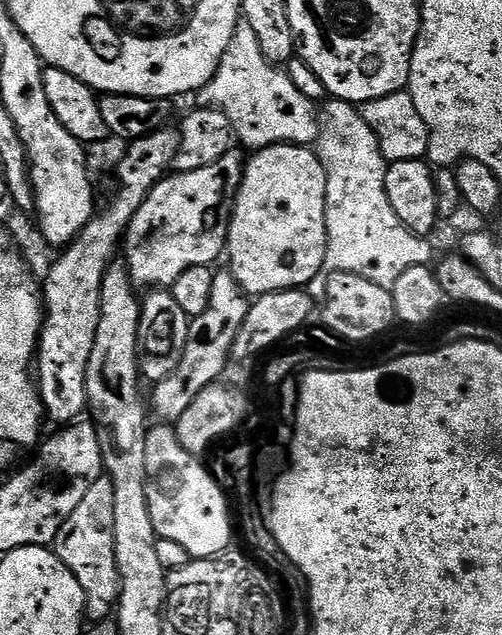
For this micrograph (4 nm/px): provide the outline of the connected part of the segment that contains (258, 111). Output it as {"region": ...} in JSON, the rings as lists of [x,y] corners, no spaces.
{"region":[[[240,20],[233,31],[233,39],[229,39],[229,47],[225,47],[225,55],[221,55],[221,63],[209,79],[194,94],[194,104],[201,109],[216,109],[225,114],[231,126],[235,128],[235,136],[247,148],[247,151],[258,151],[270,145],[305,145],[314,146],[319,140],[319,114],[316,102],[305,99],[293,79],[289,79],[286,68],[275,65],[265,59],[265,51],[261,51],[261,43],[257,40],[253,27]]]}

